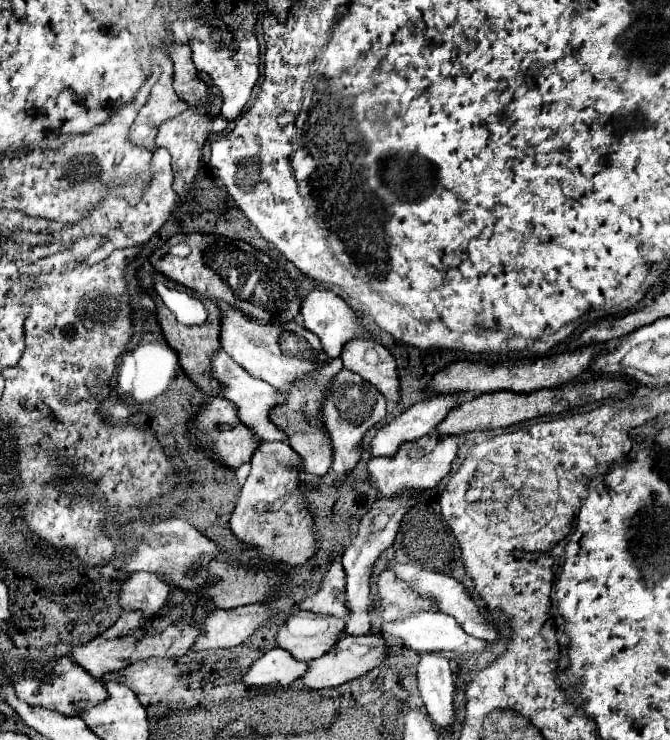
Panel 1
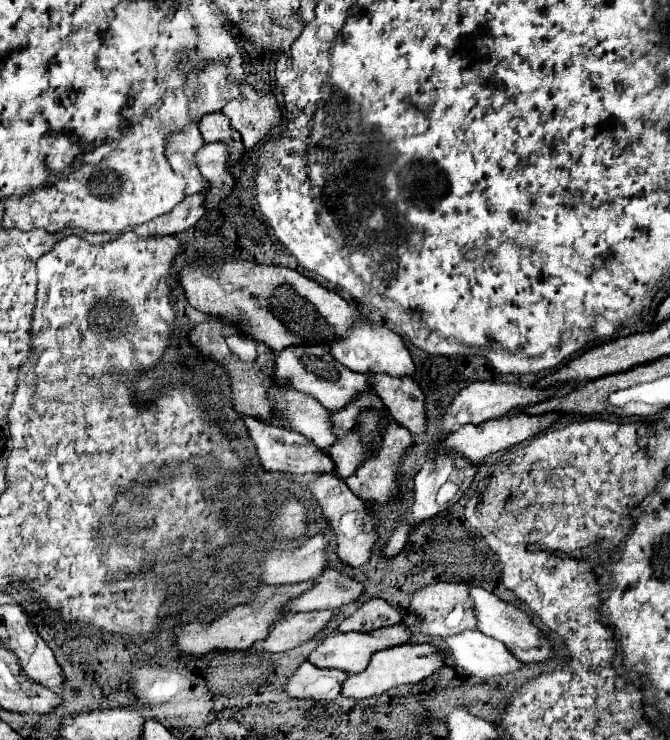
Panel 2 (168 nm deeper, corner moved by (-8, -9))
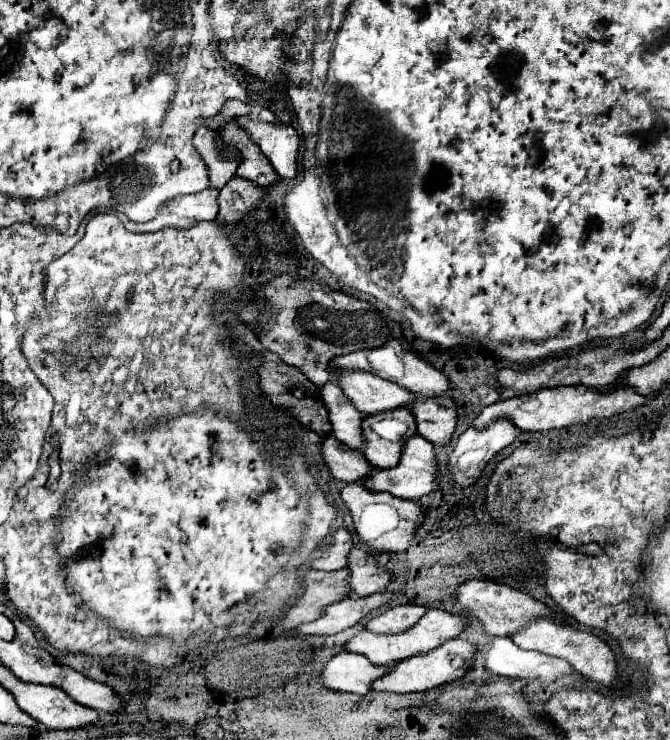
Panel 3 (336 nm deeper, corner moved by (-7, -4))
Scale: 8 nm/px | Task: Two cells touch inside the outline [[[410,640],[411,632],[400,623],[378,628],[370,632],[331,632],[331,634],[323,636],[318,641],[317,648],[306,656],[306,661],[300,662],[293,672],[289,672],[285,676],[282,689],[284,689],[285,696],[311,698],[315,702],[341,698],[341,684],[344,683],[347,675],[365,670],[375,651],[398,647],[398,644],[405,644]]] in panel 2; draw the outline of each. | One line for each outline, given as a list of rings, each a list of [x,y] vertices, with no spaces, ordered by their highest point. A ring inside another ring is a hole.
[[[400,623],[392,626],[378,628],[370,632],[358,631],[334,631],[327,636],[323,636],[317,644],[317,648],[306,656],[306,661],[314,664],[316,668],[334,668],[342,672],[358,673],[367,668],[371,656],[375,651],[384,650],[384,648],[398,647],[398,644],[405,644],[411,640],[411,632]]]
[[[309,661],[300,662],[293,672],[284,679],[285,696],[293,698],[311,698],[315,702],[341,698],[341,684],[347,678],[347,672],[334,668],[316,668]]]

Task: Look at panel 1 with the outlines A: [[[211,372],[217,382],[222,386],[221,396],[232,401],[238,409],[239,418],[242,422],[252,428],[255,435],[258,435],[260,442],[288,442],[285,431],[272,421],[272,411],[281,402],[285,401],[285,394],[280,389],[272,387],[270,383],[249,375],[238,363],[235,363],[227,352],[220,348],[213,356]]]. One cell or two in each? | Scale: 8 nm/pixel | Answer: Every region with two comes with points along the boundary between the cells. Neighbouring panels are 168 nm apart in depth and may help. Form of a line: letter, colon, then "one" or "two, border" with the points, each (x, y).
A: one

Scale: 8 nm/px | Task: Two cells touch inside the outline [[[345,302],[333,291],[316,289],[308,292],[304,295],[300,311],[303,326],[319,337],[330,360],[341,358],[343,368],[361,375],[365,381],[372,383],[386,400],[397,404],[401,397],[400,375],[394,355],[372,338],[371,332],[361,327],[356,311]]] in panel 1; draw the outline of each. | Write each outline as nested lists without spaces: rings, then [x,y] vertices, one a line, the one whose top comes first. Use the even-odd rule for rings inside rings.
[[[324,289],[308,292],[302,301],[300,316],[303,316],[303,326],[319,337],[323,350],[330,357],[330,360],[341,358],[347,343],[353,342],[354,339],[373,337],[371,332],[361,327],[356,311],[345,302],[333,291]]]
[[[374,338],[354,339],[345,346],[341,360],[343,368],[361,375],[365,381],[372,383],[385,396],[386,400],[388,399],[393,404],[397,404],[400,400],[400,375],[398,375],[396,359],[377,340]]]

